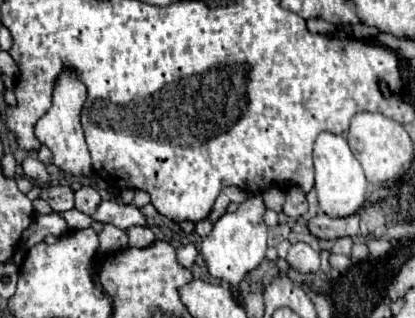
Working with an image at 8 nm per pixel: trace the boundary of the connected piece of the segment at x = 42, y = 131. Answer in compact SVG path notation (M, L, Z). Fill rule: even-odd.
M75 72L63 74L55 84L53 106L35 126L35 134L37 134L39 142L53 152L53 164L71 176L91 176L93 174L91 156L89 156L89 150L87 150L87 144L83 138L81 122L79 122L79 114L85 104L85 98L87 98L87 88L79 82Z

